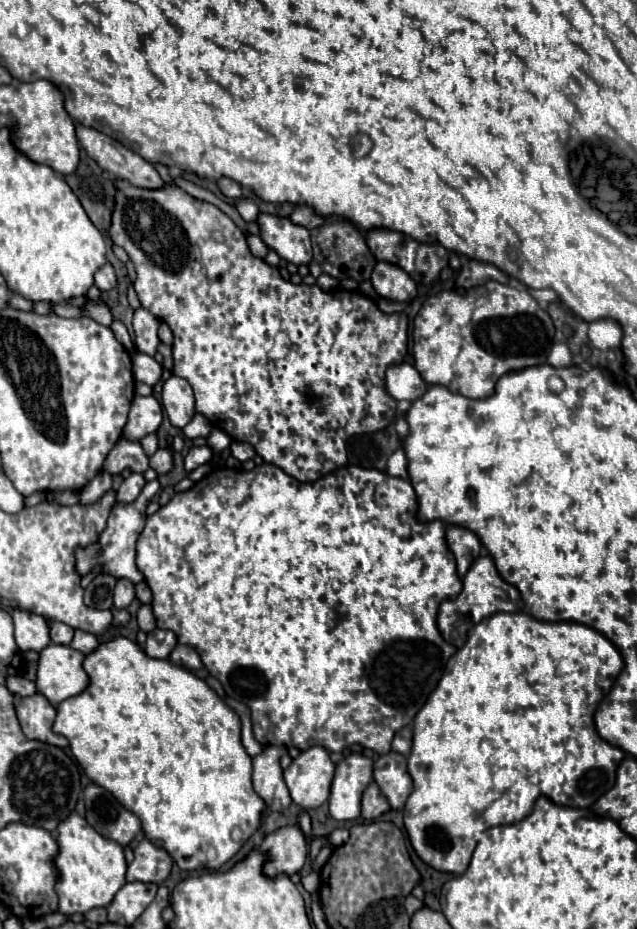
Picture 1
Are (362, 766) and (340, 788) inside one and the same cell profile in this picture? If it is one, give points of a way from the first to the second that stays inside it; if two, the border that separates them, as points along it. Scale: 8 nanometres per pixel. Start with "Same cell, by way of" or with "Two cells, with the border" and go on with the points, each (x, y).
Same cell, by way of (354, 784), (349, 789)

